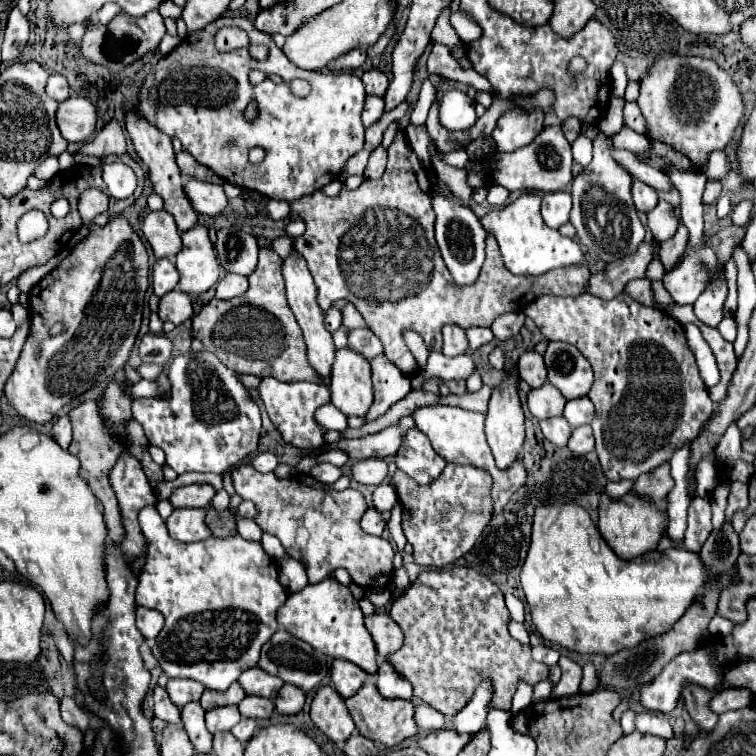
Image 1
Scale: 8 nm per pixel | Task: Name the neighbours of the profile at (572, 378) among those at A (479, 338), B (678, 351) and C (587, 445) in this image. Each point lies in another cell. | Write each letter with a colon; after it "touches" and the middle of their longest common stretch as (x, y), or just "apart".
A: apart
B: touches (583, 357)
C: apart

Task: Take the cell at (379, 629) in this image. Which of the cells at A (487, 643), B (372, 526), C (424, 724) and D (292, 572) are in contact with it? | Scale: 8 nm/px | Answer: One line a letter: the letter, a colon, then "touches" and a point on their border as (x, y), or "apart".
A: touches (402, 634)
B: apart
C: apart
D: apart

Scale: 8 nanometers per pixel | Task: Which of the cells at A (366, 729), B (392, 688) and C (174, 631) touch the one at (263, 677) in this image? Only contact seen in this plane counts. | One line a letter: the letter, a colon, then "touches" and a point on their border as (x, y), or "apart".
A: apart
B: apart
C: touches (245, 670)

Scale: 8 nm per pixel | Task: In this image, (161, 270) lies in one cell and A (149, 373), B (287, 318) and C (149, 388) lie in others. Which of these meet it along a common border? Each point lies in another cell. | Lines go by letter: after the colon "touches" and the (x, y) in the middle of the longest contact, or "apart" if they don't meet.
A: apart
B: apart
C: apart

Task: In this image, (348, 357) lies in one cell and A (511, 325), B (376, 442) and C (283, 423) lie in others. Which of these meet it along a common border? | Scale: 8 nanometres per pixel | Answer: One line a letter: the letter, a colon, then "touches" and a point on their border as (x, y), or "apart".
A: apart
B: apart
C: touches (330, 393)

